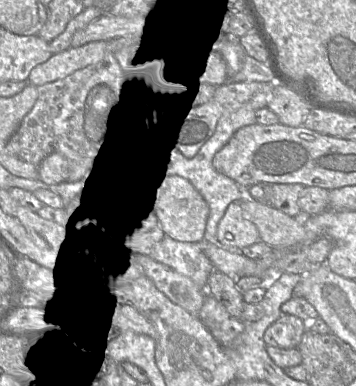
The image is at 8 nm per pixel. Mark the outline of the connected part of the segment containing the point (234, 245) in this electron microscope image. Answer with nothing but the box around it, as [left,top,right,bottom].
[216,202,260,252]

